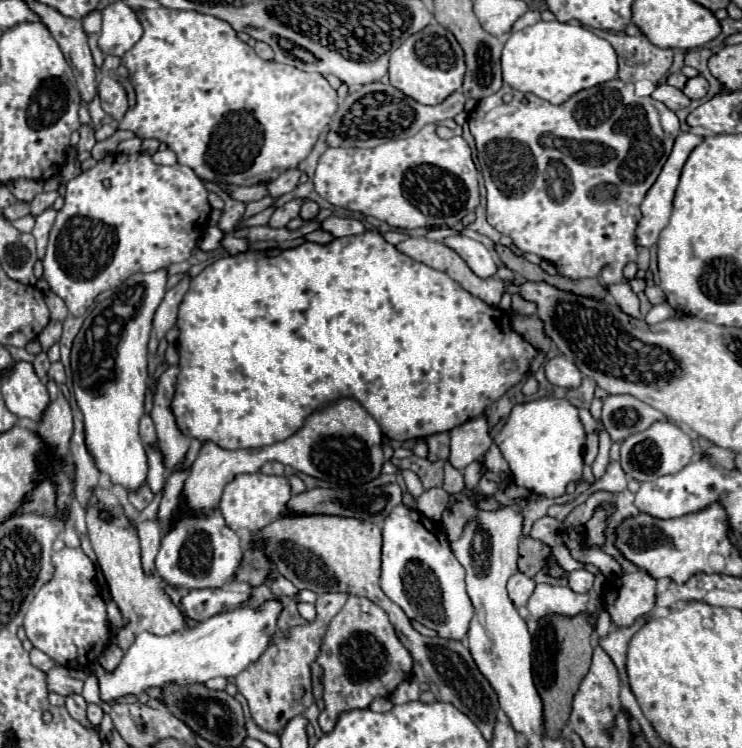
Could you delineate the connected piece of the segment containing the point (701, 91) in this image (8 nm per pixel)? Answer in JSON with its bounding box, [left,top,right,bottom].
[683,76,709,100]

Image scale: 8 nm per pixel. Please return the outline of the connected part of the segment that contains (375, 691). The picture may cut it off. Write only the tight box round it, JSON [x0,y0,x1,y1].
[317,596,411,732]

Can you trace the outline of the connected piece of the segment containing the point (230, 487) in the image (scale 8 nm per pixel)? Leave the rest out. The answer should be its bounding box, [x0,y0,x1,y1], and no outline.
[219,472,291,532]

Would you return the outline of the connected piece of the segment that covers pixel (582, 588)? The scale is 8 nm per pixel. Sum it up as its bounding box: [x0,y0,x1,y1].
[567,570,593,592]

